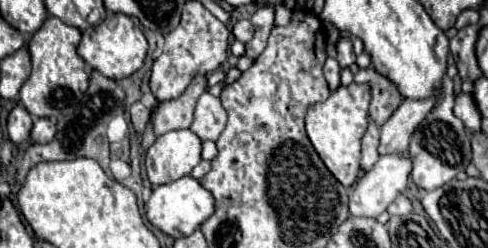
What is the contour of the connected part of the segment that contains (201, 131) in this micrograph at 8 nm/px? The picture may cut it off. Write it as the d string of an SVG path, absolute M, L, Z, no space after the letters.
M204 92L196 104L194 122L190 130L198 134L202 140L218 140L226 126L226 110L220 104L220 98L212 96L210 92Z

